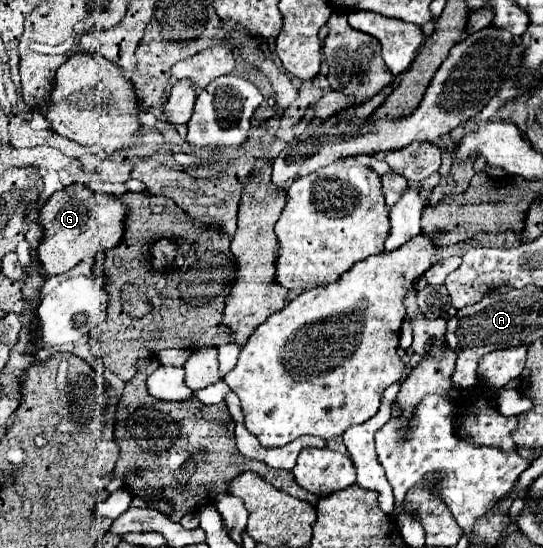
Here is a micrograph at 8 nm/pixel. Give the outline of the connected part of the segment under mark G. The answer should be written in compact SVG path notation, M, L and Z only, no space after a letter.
M82 183L56 191L40 211L40 225L46 235L38 247L38 257L44 275L60 275L82 259L116 247L124 239L126 213L128 207L116 195L98 195Z

